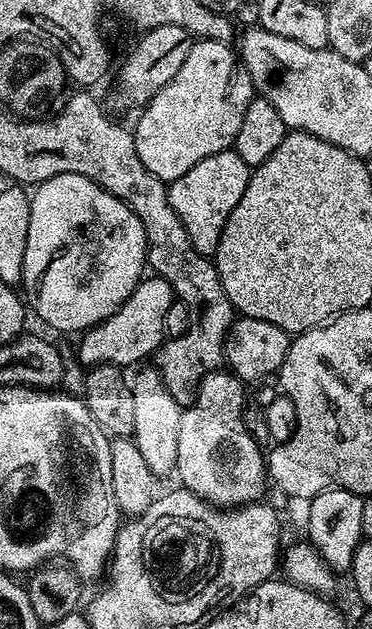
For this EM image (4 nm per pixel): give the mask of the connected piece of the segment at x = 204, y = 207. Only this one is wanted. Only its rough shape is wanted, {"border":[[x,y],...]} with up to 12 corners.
{"border":[[230,147],[168,182],[204,257],[219,247],[251,166]]}

